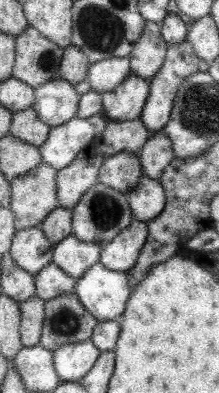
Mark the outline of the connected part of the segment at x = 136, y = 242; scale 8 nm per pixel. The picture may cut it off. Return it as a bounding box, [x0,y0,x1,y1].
[100,218,149,273]

